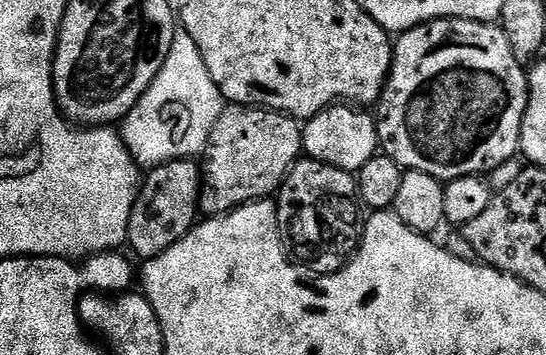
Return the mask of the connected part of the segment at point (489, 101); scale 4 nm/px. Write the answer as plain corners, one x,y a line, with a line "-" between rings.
438,18
411,30
403,30
394,42
390,77
376,103
378,144
403,171
428,172
443,183
460,176
489,175
520,150
520,132
530,94
523,63
512,52
501,25

